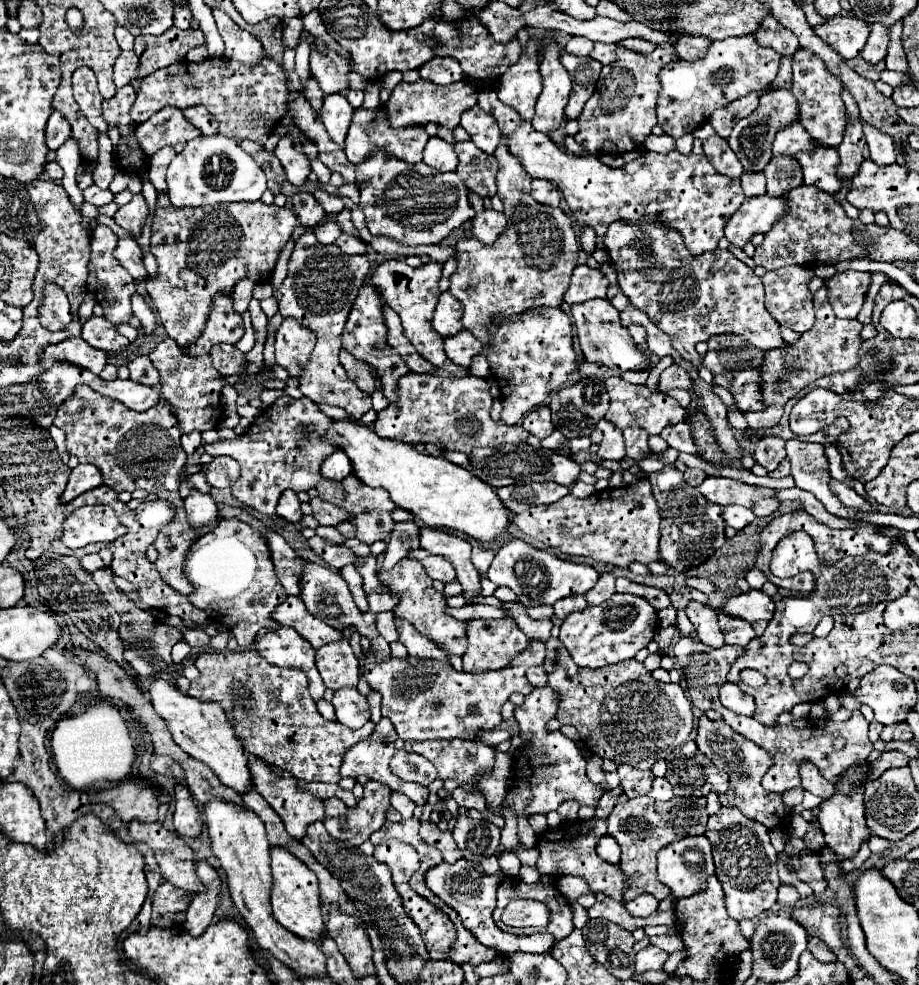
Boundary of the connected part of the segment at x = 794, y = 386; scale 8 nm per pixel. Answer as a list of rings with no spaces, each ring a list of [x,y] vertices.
[[[824,286],[814,294],[814,300],[824,300],[824,302],[814,302],[814,312],[816,312],[816,322],[814,326],[800,334],[800,338],[794,344],[784,342],[784,348],[774,348],[764,352],[762,368],[760,368],[760,392],[762,392],[762,402],[764,410],[760,412],[744,412],[744,418],[750,428],[772,428],[784,414],[784,404],[794,398],[802,388],[806,388],[812,380],[818,380],[820,376],[836,374],[836,372],[846,372],[854,370],[860,366],[860,350],[862,350],[862,324],[858,320],[840,320],[834,316],[828,296]]]

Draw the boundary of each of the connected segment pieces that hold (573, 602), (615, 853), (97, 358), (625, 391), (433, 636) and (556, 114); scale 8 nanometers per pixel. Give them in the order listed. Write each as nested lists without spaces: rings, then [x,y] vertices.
[[[568,596],[568,598],[562,598],[560,602],[554,604],[554,612],[556,612],[558,618],[564,620],[568,614],[572,614],[572,612],[582,612],[586,606],[588,606],[588,604],[586,604],[584,596]]]
[[[610,834],[600,836],[596,850],[598,850],[600,858],[602,858],[602,860],[606,860],[606,862],[610,862],[610,864],[620,862],[620,846],[618,846],[618,842],[616,842]]]
[[[68,338],[60,344],[46,346],[42,360],[44,360],[44,366],[52,366],[52,362],[56,362],[56,360],[76,362],[78,366],[84,366],[84,368],[92,370],[94,374],[100,374],[108,362],[108,354],[104,350],[92,348],[82,338]]]
[[[612,376],[604,384],[606,384],[606,390],[610,394],[610,410],[604,418],[610,420],[612,424],[616,424],[620,430],[624,430],[628,426],[640,426],[648,434],[660,434],[666,426],[678,424],[686,418],[686,410],[674,398],[670,398],[668,394],[652,392],[646,386],[630,384],[630,382],[622,380],[620,376]]]
[[[402,558],[392,570],[380,572],[378,578],[380,578],[380,582],[386,588],[390,588],[398,596],[398,604],[394,608],[394,616],[396,618],[404,618],[406,622],[410,622],[420,634],[424,634],[426,638],[430,638],[434,644],[438,644],[448,654],[462,656],[466,652],[466,648],[468,648],[466,622],[456,620],[456,618],[452,618],[452,616],[446,614],[444,596],[434,590],[432,578],[428,578],[428,574],[420,566],[420,562],[410,560],[410,558]]]
[[[544,38],[540,46],[540,74],[544,90],[536,102],[536,116],[532,126],[538,132],[552,134],[564,120],[564,106],[572,90],[568,72],[560,62],[560,46],[554,38]]]

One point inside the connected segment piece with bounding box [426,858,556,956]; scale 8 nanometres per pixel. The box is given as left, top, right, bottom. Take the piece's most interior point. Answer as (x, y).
(463, 885)

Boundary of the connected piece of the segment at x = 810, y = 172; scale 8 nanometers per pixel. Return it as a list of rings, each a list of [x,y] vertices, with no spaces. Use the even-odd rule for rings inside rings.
[[[816,146],[814,150],[798,152],[794,158],[802,166],[804,184],[818,186],[828,194],[834,194],[840,188],[840,180],[836,178],[836,162],[838,162],[836,148]]]

